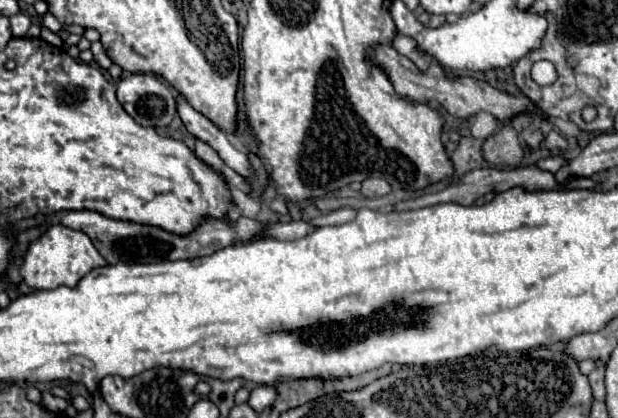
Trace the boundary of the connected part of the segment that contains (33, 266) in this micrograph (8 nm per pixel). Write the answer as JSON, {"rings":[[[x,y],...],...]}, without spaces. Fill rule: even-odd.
{"rings":[[[51,225],[47,227],[35,241],[29,243],[27,253],[21,263],[21,277],[33,289],[55,289],[57,285],[73,287],[89,269],[107,265],[99,251],[93,247],[91,239],[83,231],[69,229],[65,225]]]}

